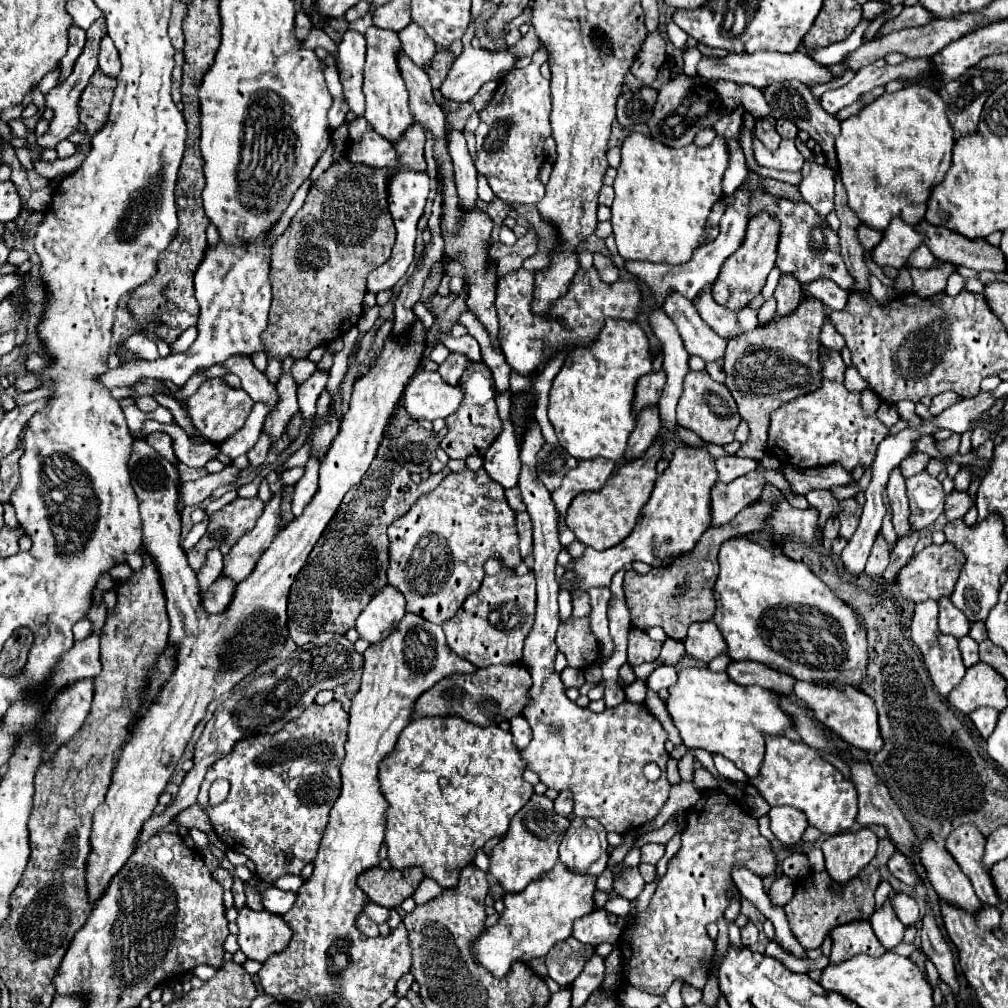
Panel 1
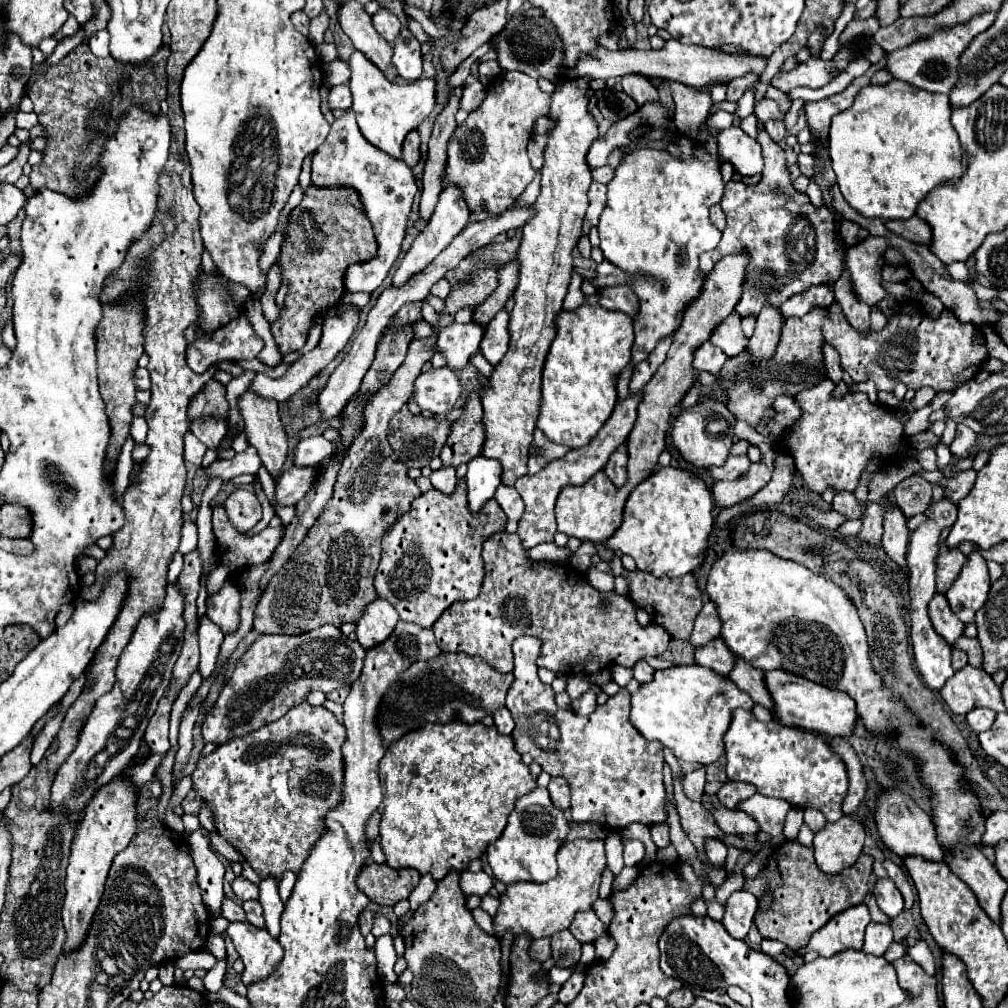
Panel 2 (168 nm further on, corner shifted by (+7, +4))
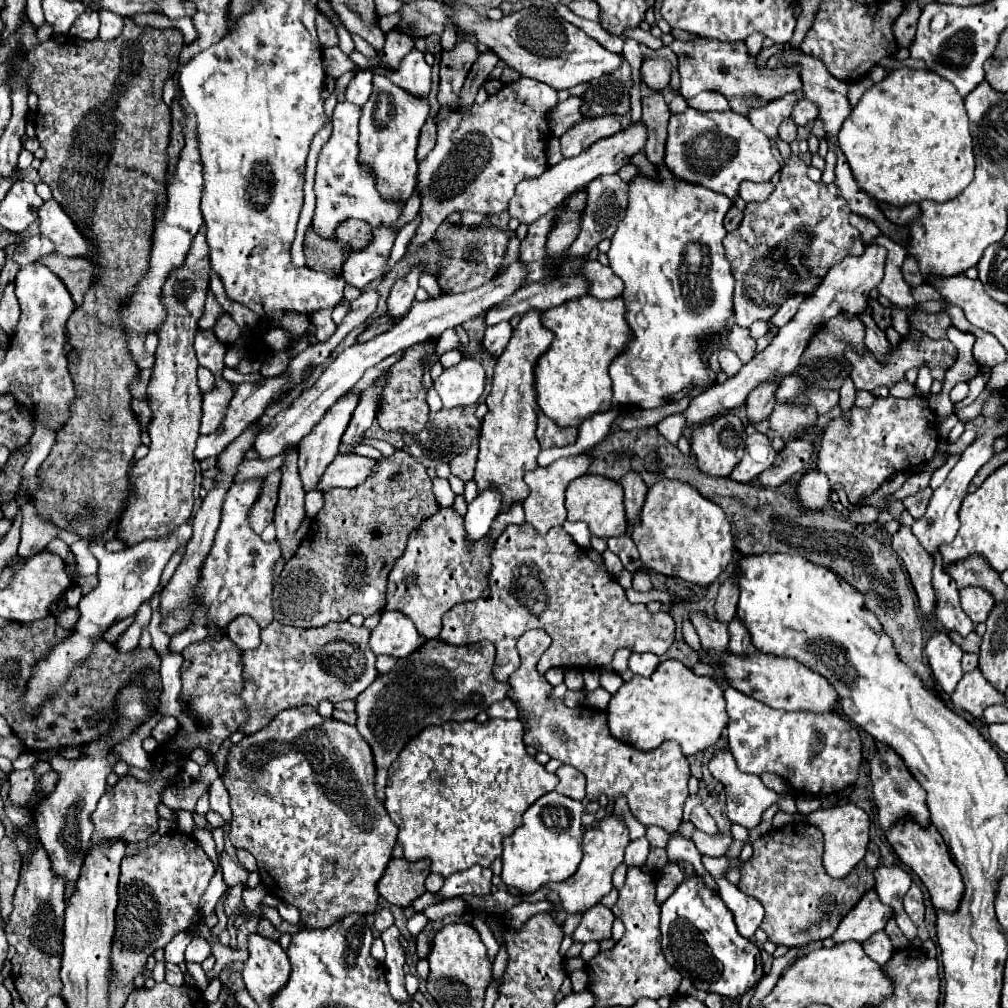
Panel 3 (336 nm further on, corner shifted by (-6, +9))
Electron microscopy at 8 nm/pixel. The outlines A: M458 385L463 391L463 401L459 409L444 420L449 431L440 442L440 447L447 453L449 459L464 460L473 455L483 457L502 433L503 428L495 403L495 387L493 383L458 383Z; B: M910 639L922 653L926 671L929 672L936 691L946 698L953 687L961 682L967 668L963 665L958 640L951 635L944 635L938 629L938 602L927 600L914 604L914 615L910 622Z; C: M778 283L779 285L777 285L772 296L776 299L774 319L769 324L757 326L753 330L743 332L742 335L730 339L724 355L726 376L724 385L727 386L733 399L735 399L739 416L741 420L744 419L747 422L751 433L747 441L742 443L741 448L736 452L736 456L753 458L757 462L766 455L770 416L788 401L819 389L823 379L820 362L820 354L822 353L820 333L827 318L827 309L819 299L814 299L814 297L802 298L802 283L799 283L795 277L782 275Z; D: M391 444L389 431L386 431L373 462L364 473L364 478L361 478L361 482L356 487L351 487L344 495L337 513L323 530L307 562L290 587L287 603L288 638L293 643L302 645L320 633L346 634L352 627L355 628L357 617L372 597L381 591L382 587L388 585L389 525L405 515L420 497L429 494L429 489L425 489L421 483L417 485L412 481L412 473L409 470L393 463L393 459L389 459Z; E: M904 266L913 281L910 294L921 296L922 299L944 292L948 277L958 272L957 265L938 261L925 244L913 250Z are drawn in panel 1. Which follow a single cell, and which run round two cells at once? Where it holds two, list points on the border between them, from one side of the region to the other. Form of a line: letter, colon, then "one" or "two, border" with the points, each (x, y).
A: one
B: one
C: two, border (802, 298), (789, 314), (774, 318)
D: one
E: two, border (937, 259), (928, 268), (907, 268)

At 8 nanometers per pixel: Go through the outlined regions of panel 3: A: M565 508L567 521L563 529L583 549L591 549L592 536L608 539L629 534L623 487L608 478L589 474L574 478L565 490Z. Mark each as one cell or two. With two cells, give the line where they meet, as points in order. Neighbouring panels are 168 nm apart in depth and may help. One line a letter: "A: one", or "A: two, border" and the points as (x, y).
A: two, border (567, 521), (583, 521), (592, 535)

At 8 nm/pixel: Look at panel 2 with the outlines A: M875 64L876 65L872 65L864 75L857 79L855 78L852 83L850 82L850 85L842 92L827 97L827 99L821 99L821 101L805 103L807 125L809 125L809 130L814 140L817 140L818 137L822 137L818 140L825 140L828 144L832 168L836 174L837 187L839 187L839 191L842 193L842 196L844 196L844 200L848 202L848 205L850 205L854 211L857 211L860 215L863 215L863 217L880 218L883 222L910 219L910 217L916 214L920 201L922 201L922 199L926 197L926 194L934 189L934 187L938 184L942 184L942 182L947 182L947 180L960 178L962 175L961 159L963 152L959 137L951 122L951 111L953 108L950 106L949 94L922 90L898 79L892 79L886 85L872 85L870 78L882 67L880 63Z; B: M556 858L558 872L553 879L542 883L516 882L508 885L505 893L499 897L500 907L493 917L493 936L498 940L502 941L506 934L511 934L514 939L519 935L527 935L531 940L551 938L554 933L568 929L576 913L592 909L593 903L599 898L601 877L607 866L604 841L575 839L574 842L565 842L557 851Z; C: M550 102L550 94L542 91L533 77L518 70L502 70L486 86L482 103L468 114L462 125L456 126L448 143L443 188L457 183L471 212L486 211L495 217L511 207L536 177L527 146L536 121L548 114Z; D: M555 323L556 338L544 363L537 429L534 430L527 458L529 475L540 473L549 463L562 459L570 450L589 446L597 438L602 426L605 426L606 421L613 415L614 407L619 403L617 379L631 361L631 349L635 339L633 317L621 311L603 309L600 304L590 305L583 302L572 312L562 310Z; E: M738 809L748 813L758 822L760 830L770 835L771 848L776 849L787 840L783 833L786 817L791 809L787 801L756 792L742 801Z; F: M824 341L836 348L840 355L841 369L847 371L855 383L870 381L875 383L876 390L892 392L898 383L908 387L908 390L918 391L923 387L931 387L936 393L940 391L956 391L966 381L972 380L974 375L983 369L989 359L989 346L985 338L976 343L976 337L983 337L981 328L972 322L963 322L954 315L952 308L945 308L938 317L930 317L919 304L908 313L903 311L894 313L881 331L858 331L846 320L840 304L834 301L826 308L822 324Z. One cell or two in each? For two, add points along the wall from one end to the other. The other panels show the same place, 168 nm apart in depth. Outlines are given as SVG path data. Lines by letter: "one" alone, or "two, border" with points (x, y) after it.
A: two, border (871, 84), (864, 86), (855, 95), (851, 104), (838, 112), (830, 120), (826, 139)
B: one
C: one
D: two, border (537, 428), (552, 441), (565, 445), (570, 449)
E: one
F: one

